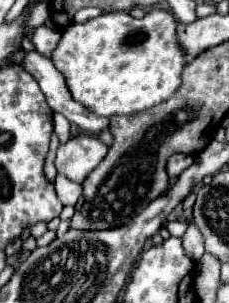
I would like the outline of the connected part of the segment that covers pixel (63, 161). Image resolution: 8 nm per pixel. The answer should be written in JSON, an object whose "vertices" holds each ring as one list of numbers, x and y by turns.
{"vertices":[[74,136,66,144,58,146,56,170,72,182,84,182,84,178,100,164,106,156,108,146,104,146,96,136]]}

